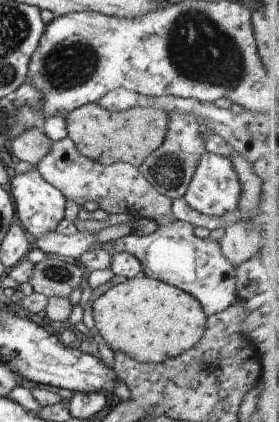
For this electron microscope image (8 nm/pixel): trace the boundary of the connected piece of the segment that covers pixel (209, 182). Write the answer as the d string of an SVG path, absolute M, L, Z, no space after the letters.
M204 152L183 198L194 211L199 211L202 215L220 217L238 209L241 193L240 174L234 170L231 160L218 154Z

